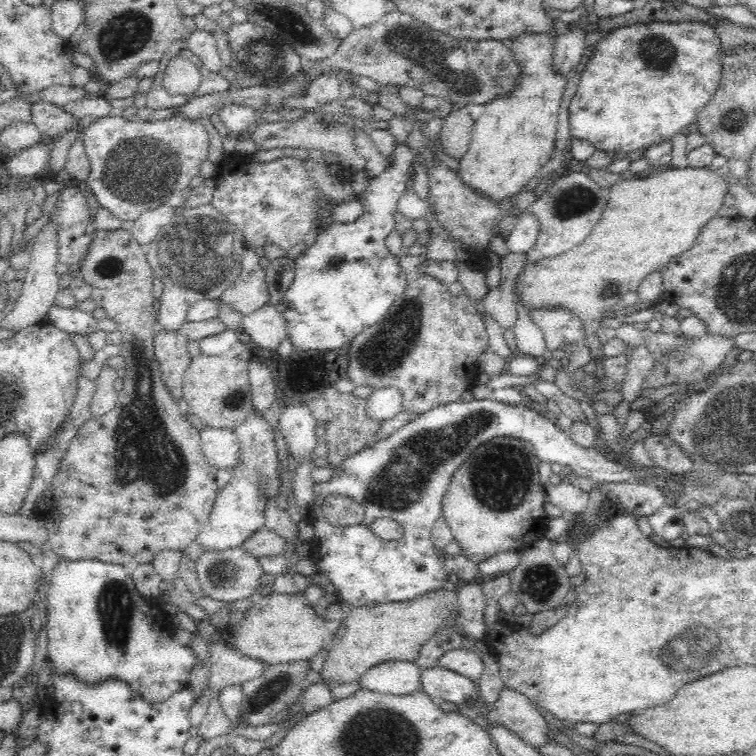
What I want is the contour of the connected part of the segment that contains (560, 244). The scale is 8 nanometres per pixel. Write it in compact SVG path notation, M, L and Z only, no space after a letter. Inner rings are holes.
M586 170L561 174L540 188L536 200L527 209L538 219L540 232L533 248L525 253L528 262L524 267L541 259L562 255L578 246L600 220L609 196L610 189L600 187L588 177Z

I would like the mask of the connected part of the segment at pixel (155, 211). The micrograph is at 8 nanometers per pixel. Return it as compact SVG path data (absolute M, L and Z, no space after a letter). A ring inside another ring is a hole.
M167 203L143 212L135 221L132 228L134 238L138 244L150 244L160 232L160 228L169 223L174 216L174 208Z

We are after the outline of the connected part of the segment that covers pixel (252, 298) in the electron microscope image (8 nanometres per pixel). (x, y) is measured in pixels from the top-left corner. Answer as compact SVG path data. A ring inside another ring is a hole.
M245 250L241 274L234 285L226 288L220 300L243 316L256 312L258 308L270 302L266 272L260 267L259 257L254 251Z

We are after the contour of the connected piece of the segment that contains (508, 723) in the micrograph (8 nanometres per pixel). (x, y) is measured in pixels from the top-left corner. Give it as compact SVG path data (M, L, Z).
M504 687L494 703L494 717L502 727L514 732L529 746L546 744L550 728L540 710L521 692Z

